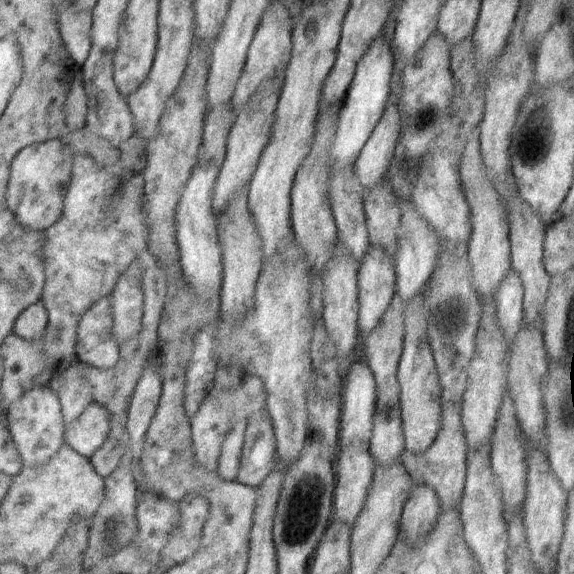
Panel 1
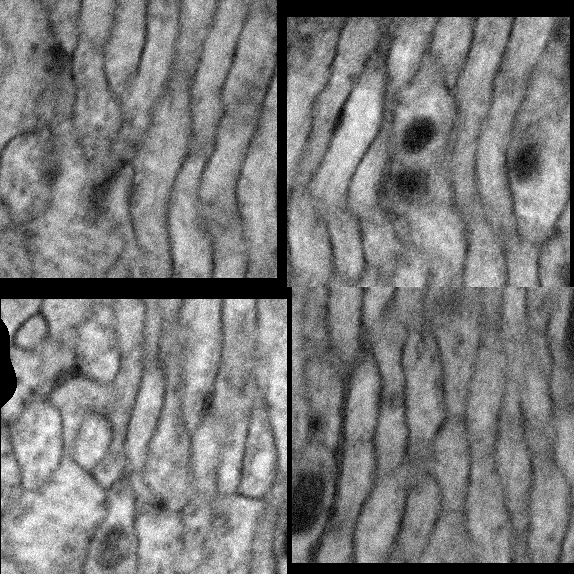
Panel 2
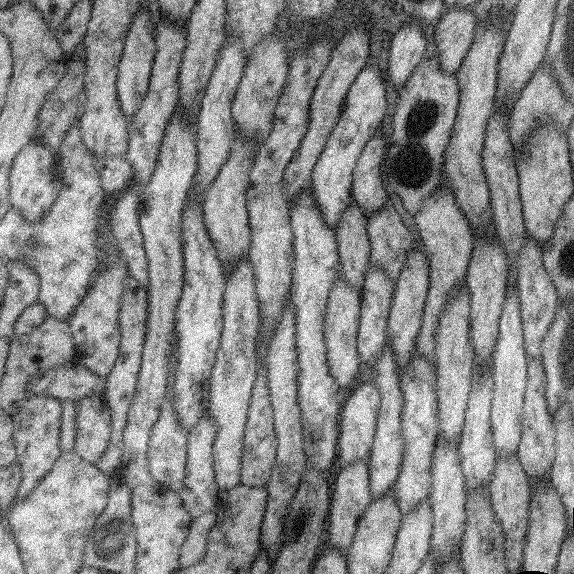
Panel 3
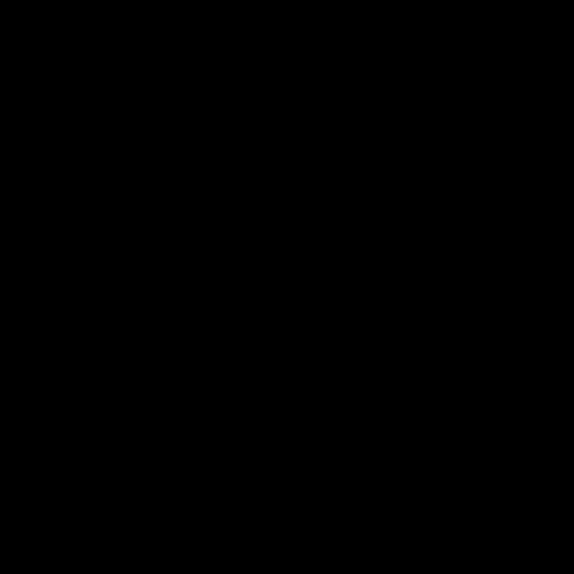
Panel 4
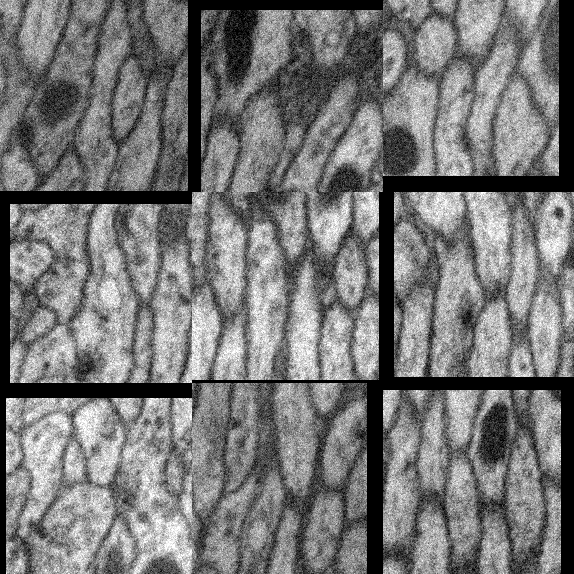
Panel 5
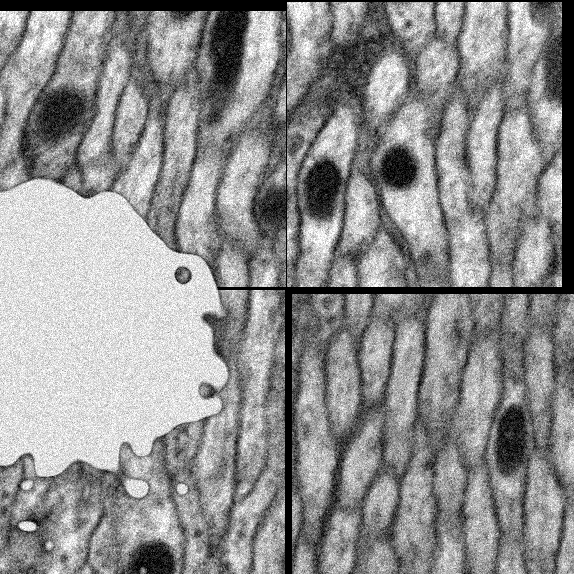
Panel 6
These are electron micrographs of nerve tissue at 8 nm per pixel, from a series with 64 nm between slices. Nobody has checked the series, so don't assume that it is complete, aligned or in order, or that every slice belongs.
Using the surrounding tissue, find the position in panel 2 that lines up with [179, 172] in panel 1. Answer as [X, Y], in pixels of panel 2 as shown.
[168, 162]

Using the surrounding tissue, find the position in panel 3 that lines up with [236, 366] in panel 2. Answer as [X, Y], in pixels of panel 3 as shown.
[235, 354]

